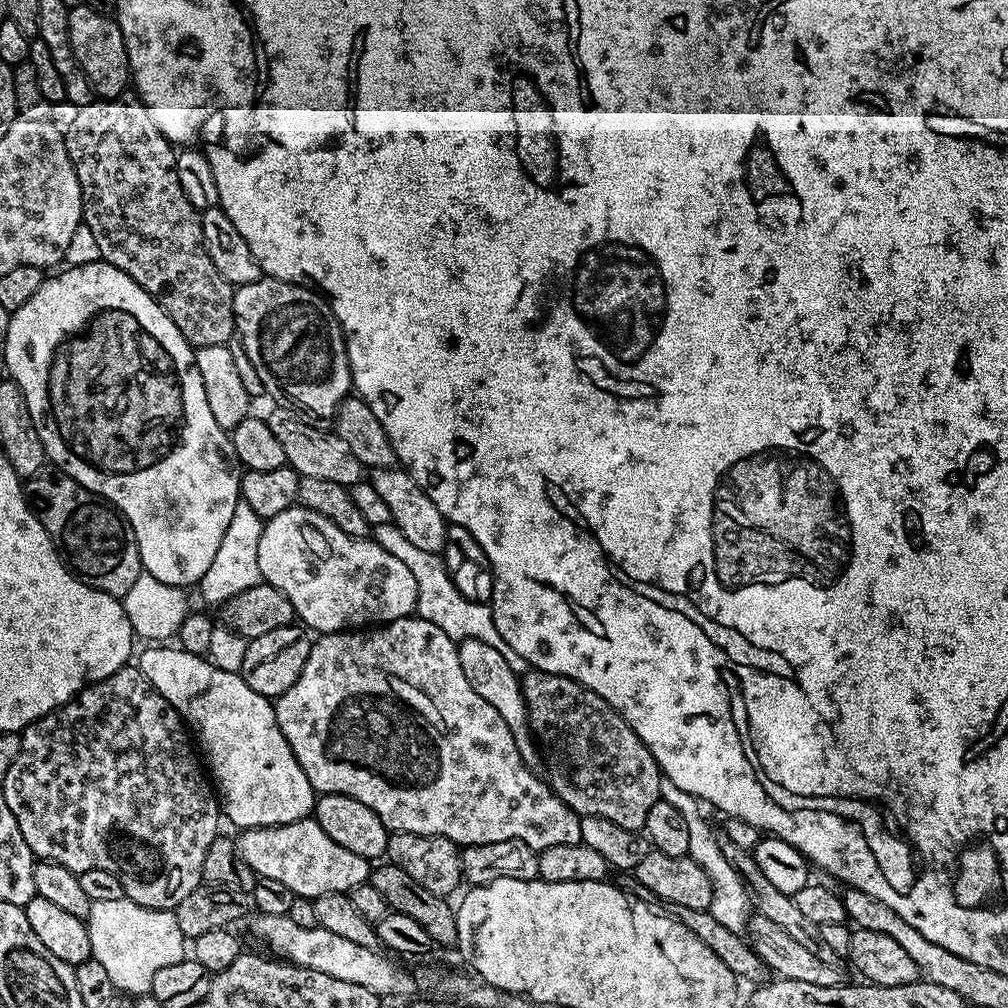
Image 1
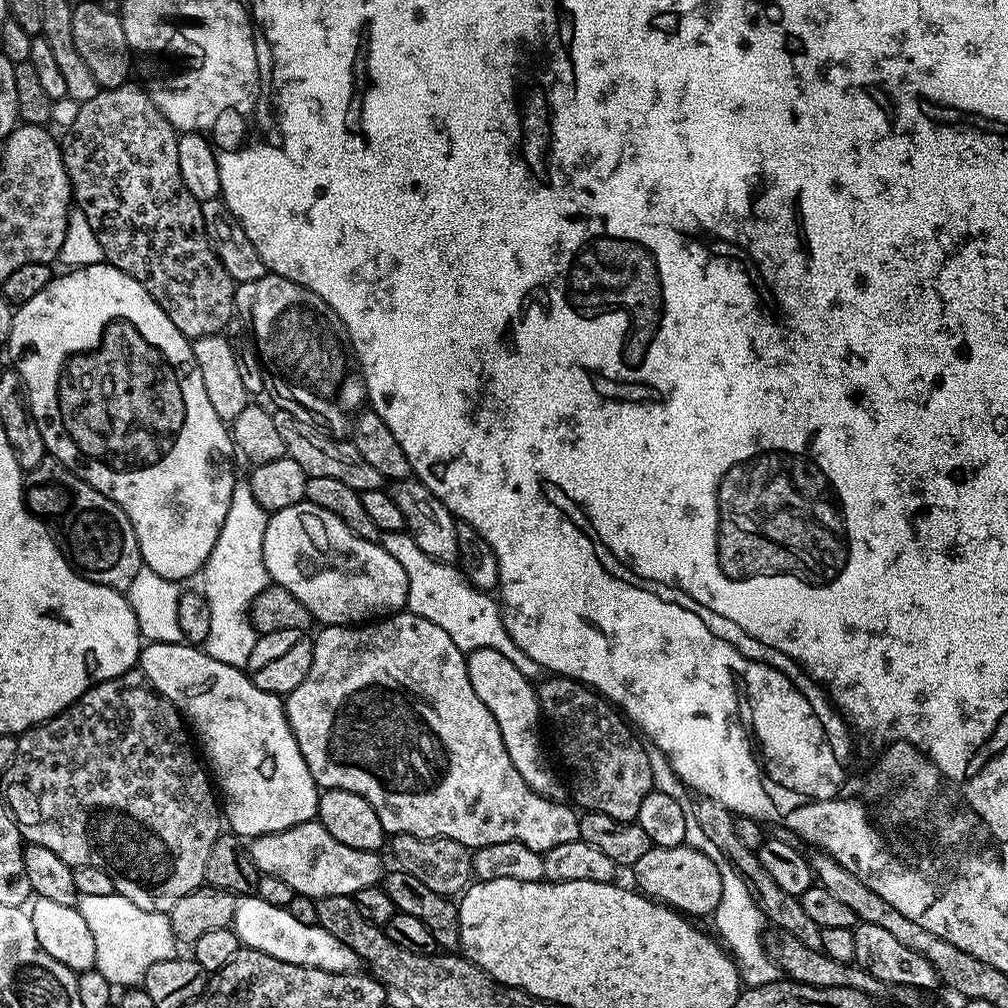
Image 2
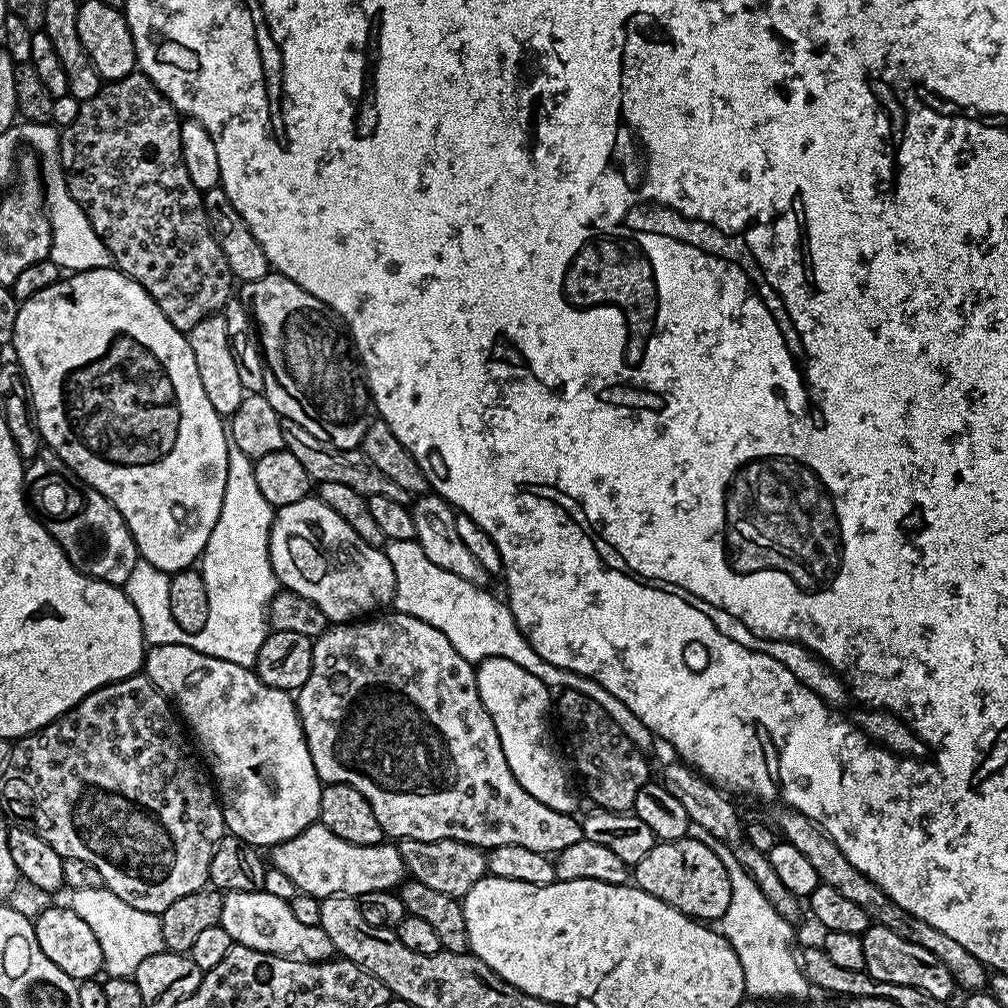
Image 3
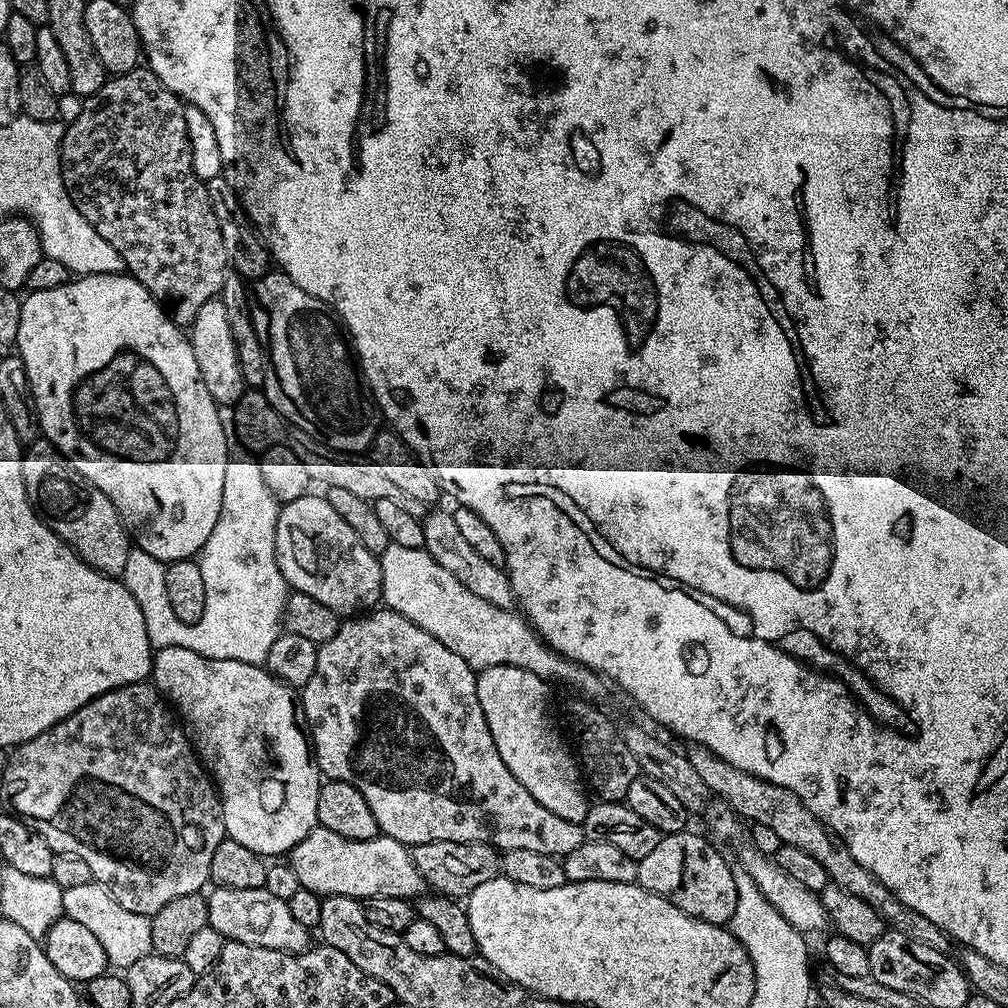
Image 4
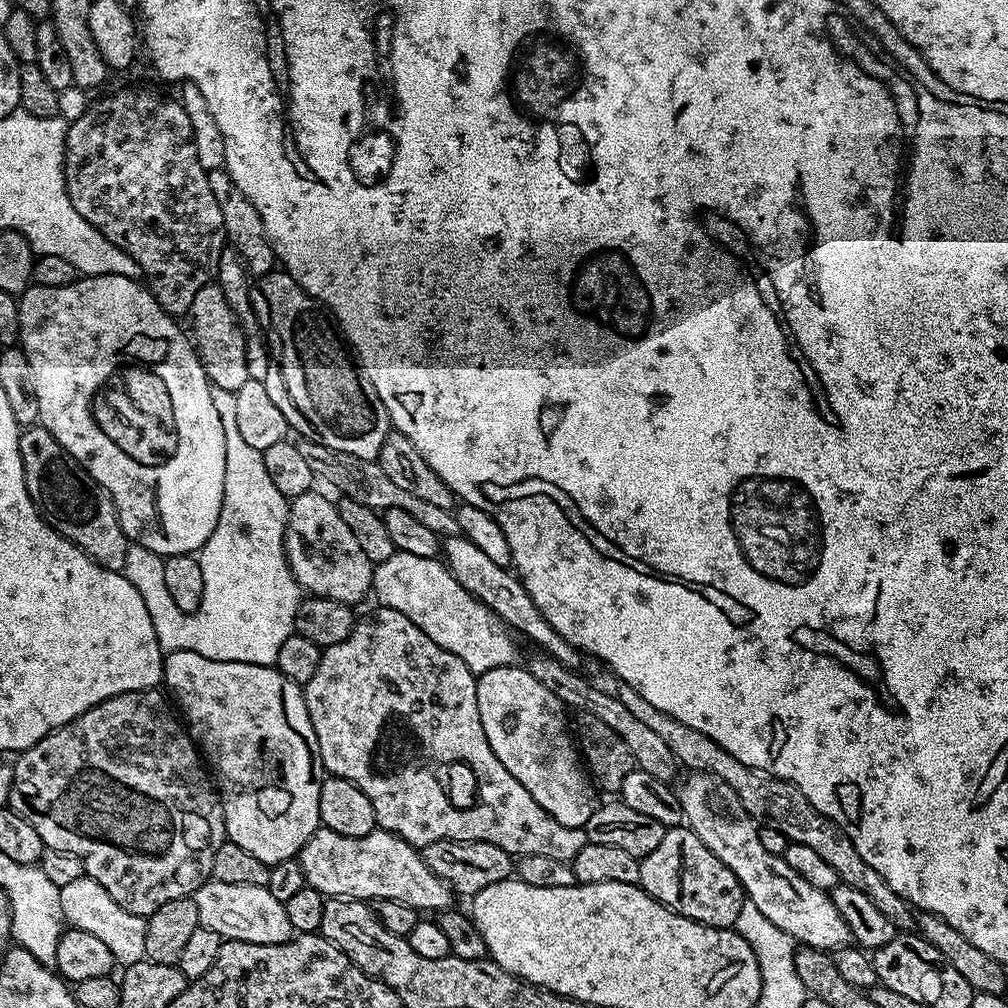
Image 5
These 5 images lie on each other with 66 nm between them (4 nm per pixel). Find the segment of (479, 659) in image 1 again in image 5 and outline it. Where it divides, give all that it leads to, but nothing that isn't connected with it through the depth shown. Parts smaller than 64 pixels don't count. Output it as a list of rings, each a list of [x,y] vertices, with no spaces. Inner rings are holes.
[[[524,666],[495,668],[489,672],[479,673],[476,693],[482,730],[486,730],[486,742],[490,742],[490,750],[498,754],[498,762],[502,762],[502,766],[506,766],[506,770],[510,770],[510,774],[514,774],[514,778],[518,778],[518,782],[522,782],[522,786],[530,790],[534,802],[538,802],[538,806],[542,806],[546,814],[562,822],[562,826],[583,828],[590,814],[594,814],[594,810],[598,807],[597,789],[589,773],[582,767],[582,757],[570,731],[569,717],[568,720],[564,717],[566,707],[563,702],[559,701],[550,690],[546,690],[545,686],[542,686],[542,683],[538,682]]]

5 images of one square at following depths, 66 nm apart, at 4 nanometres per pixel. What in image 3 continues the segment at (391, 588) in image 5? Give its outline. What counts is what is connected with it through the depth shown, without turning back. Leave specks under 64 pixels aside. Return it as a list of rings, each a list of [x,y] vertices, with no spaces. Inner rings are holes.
[[[416,539],[406,542],[389,540],[383,550],[388,556],[390,566],[394,568],[396,589],[392,604],[395,611],[410,614],[442,630],[450,646],[454,646],[454,650],[458,650],[458,654],[462,654],[462,658],[469,660],[473,666],[479,665],[481,660],[506,658],[522,666],[522,670],[534,674],[534,678],[538,678],[538,682],[545,684],[549,690],[569,688],[586,694],[586,698],[594,698],[594,702],[598,702],[598,706],[602,706],[602,710],[606,710],[606,714],[610,714],[610,718],[618,722],[618,730],[622,730],[622,734],[626,734],[626,738],[630,738],[630,742],[634,742],[634,746],[641,752],[653,754],[652,752],[662,748],[660,737],[652,733],[650,726],[646,726],[646,722],[642,722],[642,718],[638,718],[638,714],[634,714],[634,710],[630,710],[626,702],[614,698],[614,694],[610,694],[606,686],[577,672],[550,666],[550,662],[546,662],[546,658],[542,658],[538,650],[530,646],[530,642],[514,622],[507,603],[503,599],[495,600],[487,592],[487,587],[471,584],[466,582],[466,578],[458,578],[458,574],[450,574],[450,570],[442,570],[442,566],[434,566],[434,562],[426,558],[422,546]]]

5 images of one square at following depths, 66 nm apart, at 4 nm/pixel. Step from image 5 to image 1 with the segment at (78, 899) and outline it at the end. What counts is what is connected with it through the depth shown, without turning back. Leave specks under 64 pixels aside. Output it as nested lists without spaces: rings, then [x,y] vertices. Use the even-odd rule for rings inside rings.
[[[127,898],[118,902],[92,902],[86,923],[92,959],[102,962],[103,968],[110,973],[110,982],[129,997],[151,993],[158,970],[186,959],[186,937],[178,927],[175,911],[138,906]]]

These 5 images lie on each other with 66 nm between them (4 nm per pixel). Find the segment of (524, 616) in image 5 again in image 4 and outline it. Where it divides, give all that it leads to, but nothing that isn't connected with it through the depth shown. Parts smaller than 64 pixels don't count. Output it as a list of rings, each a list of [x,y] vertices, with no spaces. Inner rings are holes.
[[[440,510],[429,511],[423,517],[423,548],[430,554],[430,558],[434,558],[434,562],[438,562],[438,566],[450,570],[450,574],[454,574],[454,578],[458,578],[458,582],[462,582],[462,586],[466,586],[466,590],[470,590],[470,594],[478,594],[478,598],[486,598],[486,602],[490,602],[496,608],[511,609],[516,604],[516,596],[512,593],[507,571],[498,566],[490,566],[490,562],[486,562],[486,558],[481,558],[468,545],[465,536],[458,530],[451,511],[436,511]]]

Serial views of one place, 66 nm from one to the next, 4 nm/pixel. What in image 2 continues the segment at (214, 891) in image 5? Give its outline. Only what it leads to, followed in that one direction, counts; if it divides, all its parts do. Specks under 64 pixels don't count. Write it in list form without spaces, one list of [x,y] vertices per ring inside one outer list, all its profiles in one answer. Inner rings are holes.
[[[255,894],[237,899],[230,927],[243,947],[270,954],[270,958],[278,958],[294,966],[310,966],[327,972],[354,972],[362,964],[360,956],[354,954],[354,950],[350,950],[346,942],[334,938],[330,930],[320,927],[317,923],[298,922],[298,918],[294,918],[288,908],[270,906],[270,902],[262,902],[262,898]]]

